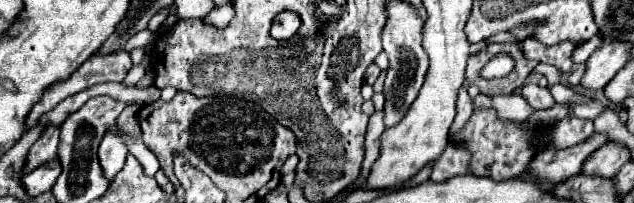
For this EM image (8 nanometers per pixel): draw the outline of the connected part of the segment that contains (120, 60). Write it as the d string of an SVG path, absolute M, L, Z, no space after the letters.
M126 50L112 52L112 56L100 56L100 54L92 56L92 60L86 60L76 72L72 72L68 80L60 80L60 84L52 84L52 88L44 92L40 104L36 104L36 108L30 110L24 130L28 132L30 128L34 128L42 114L50 112L56 104L60 104L64 98L76 92L82 92L100 82L122 82L130 68L132 60Z

